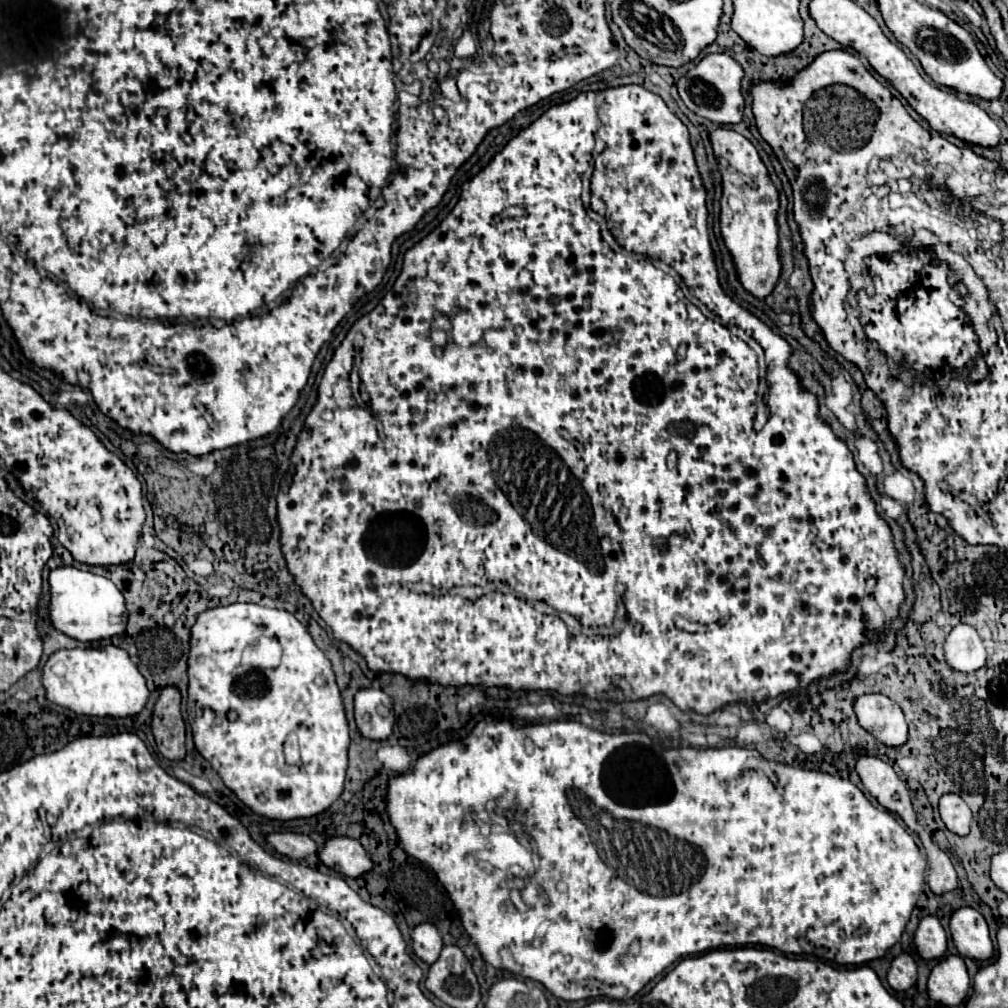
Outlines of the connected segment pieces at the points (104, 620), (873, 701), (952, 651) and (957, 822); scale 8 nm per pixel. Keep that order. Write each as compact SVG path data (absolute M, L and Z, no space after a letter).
M59 567L51 571L49 583L51 583L49 613L51 613L53 627L59 629L61 633L77 641L91 643L91 641L109 639L125 631L125 625L127 625L125 597L117 589L117 585L107 577L81 571L75 567Z
M869 693L855 699L855 713L859 725L887 747L901 747L907 743L907 721L901 707L887 695Z
M959 623L945 641L945 659L955 671L971 673L985 665L987 653L975 627Z
M947 793L939 801L939 813L947 829L955 835L967 835L971 825L971 809L965 805L965 801L959 795Z

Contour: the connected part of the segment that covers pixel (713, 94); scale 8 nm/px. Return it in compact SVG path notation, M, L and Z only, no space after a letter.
M711 53L703 57L693 69L689 69L677 81L679 97L695 115L705 117L713 123L719 123L719 125L741 123L743 109L745 109L745 99L741 95L743 75L745 75L743 67L733 57L729 57L727 53Z

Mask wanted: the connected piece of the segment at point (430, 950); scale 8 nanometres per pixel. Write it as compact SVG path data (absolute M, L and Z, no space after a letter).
M421 923L413 929L413 951L419 959L425 963L435 963L441 949L443 949L443 939L439 941L439 931L431 923Z

